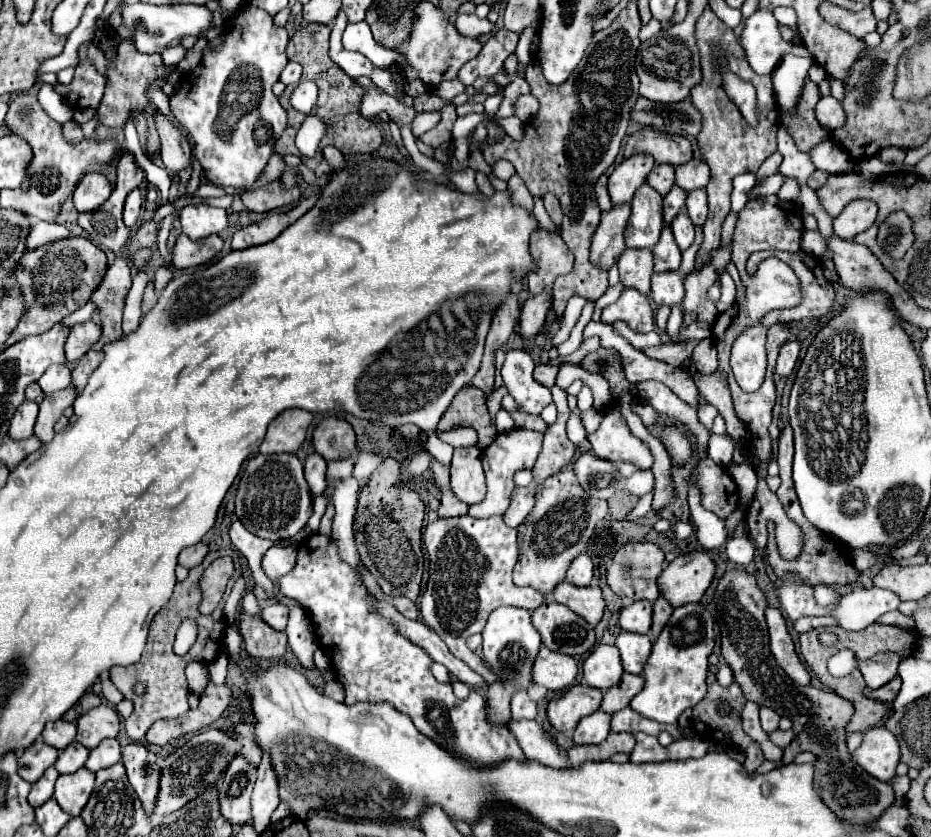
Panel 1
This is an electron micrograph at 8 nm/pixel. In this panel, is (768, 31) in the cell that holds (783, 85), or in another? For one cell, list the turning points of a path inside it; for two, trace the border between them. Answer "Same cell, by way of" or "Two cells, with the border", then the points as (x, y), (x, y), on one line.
Two cells, with the border (773, 74), (773, 72), (776, 70), (776, 67), (779, 65), (781, 58), (788, 53), (797, 55), (798, 57), (811, 59), (813, 63)

